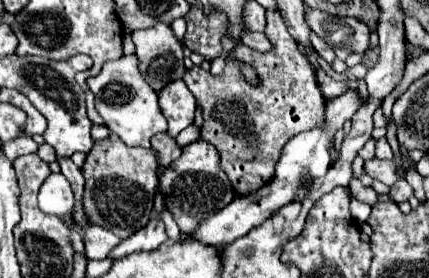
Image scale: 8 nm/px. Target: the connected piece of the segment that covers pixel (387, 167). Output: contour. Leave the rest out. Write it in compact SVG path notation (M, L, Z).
M374 158L374 160L366 162L366 174L380 180L380 182L384 182L384 184L388 184L388 186L402 180L394 160L378 160L378 158Z

